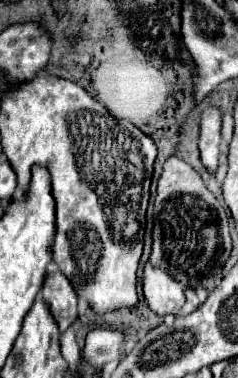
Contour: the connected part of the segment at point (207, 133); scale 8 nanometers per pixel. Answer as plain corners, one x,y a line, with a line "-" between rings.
207,105
201,111
201,133
199,133
199,151
201,161
209,173
219,169
221,157
221,111
217,105

